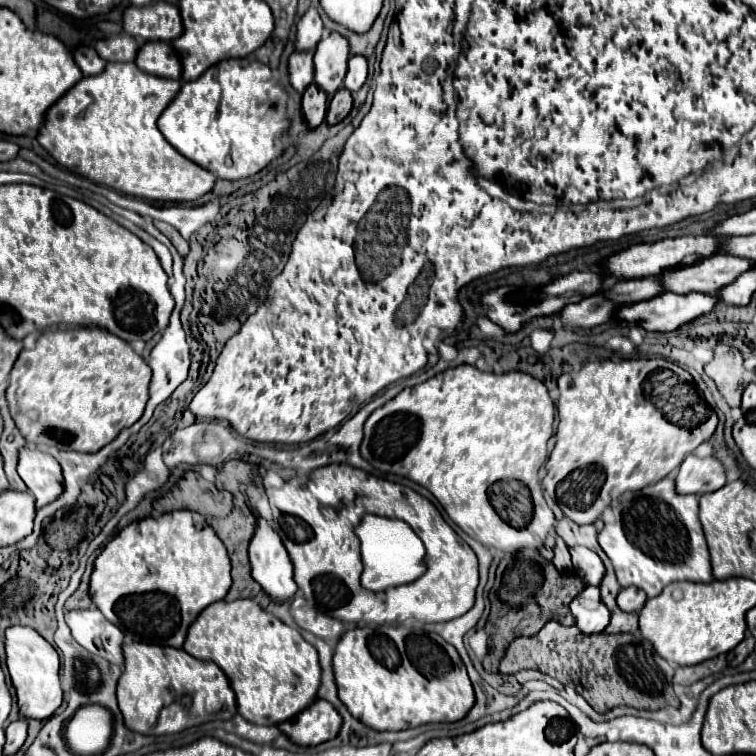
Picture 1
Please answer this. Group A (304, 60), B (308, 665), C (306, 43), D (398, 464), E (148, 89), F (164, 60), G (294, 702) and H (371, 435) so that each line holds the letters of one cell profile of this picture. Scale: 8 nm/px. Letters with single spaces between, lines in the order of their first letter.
A
B G
C
D H
E
F

